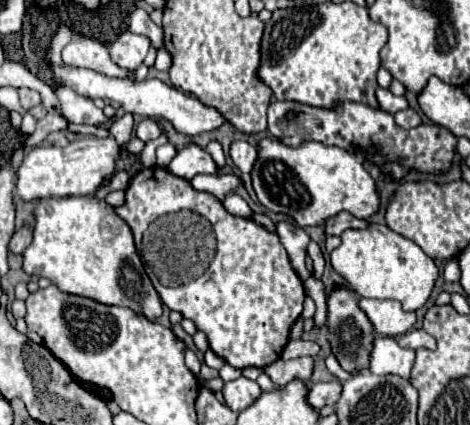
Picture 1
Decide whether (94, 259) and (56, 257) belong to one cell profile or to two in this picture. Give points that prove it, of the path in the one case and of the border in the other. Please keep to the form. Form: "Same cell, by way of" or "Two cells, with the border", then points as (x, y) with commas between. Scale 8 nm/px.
Same cell, by way of (61, 253)

